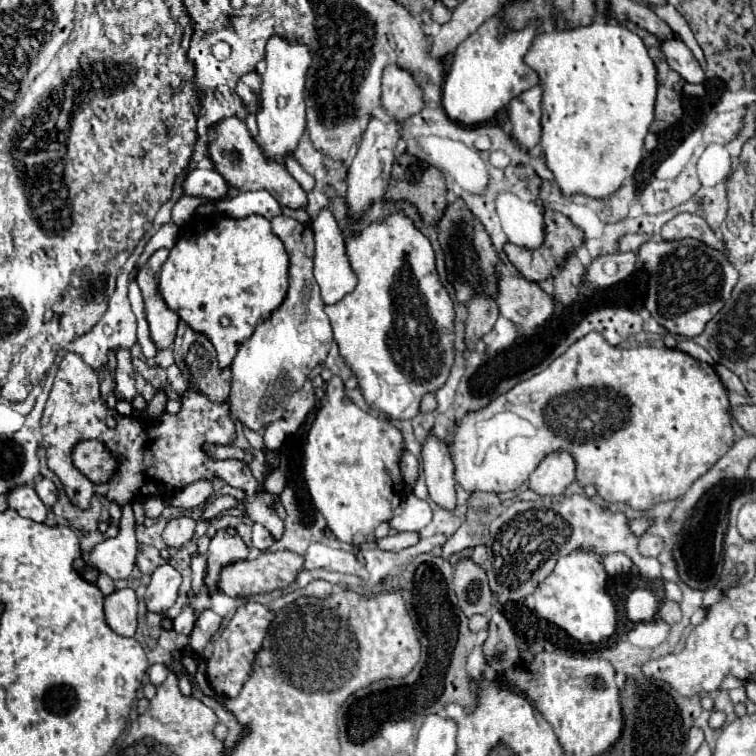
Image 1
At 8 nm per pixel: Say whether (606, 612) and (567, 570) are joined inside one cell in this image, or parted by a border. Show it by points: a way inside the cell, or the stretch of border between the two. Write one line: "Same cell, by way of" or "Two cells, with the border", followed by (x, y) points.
Same cell, by way of (576, 597)

